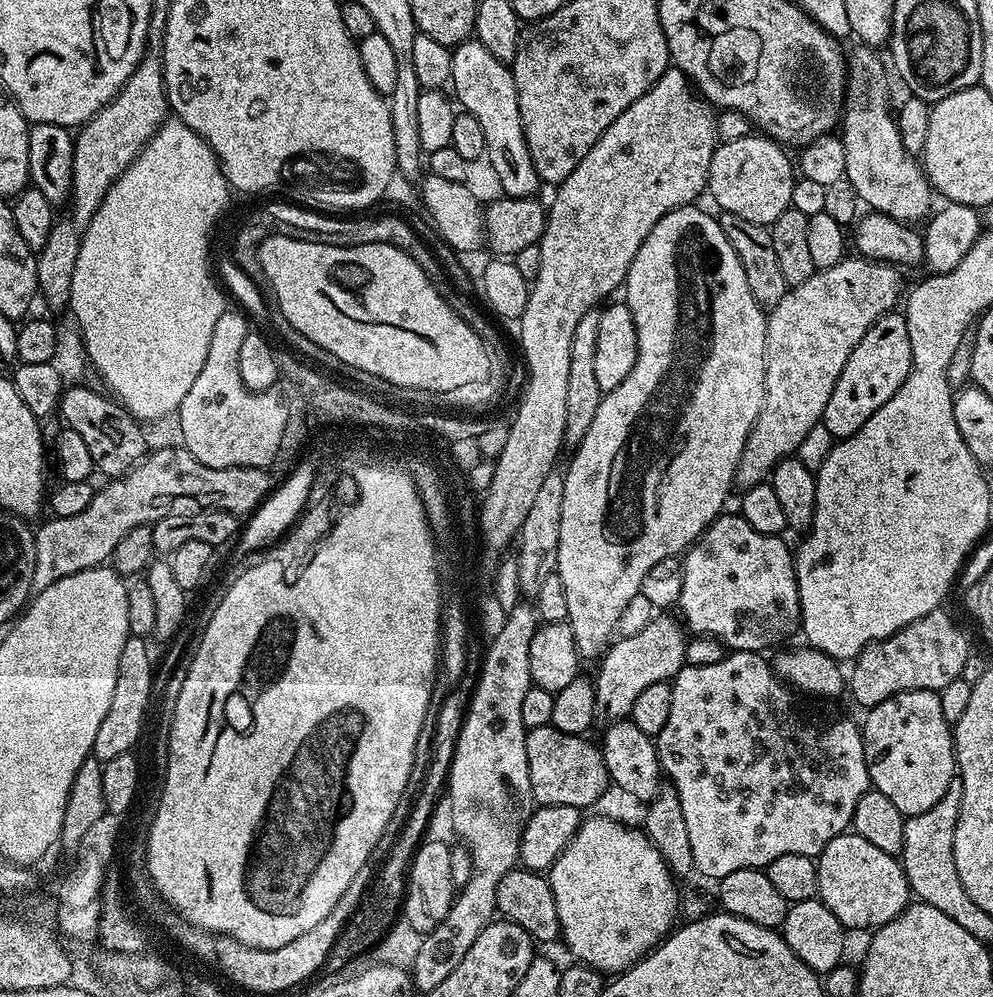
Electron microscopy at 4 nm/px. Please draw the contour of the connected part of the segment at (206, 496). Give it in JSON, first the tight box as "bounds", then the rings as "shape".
{"bounds":[33,448,274,593],"shape":[[[156,448],[124,475],[112,478],[104,489],[93,491],[90,506],[82,514],[52,516],[35,529],[33,593],[82,570],[99,568],[111,557],[118,542],[140,524],[153,525],[177,511],[176,500],[193,500],[197,509],[217,508],[237,518],[260,507],[274,487],[268,468],[215,468],[194,458],[187,448]]]}

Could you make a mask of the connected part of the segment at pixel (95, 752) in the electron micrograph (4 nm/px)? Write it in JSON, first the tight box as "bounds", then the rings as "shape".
{"bounds":[92,635,152,762],"shape":[[[129,635],[126,646],[122,646],[122,658],[118,658],[118,682],[114,682],[114,698],[110,698],[110,710],[106,710],[102,726],[98,726],[92,747],[92,756],[101,762],[132,752],[144,732],[144,715],[152,700],[152,656],[148,653],[148,643],[145,637]]]}

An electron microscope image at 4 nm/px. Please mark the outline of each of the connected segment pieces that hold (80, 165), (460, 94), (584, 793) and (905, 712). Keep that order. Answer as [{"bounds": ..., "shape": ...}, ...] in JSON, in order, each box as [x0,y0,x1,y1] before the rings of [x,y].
[{"bounds":[36,55,169,308],"shape":[[[145,55],[133,74],[122,86],[111,104],[94,114],[74,136],[72,163],[72,195],[66,205],[68,213],[61,215],[46,238],[46,246],[38,249],[36,269],[39,295],[52,308],[69,307],[70,282],[74,282],[74,266],[78,266],[78,250],[84,231],[100,209],[102,198],[110,186],[138,158],[160,125],[169,115],[168,95],[164,93],[164,65],[159,55]]]},{"bounds":[450,38,542,198],"shape":[[[474,38],[464,40],[452,48],[452,79],[450,88],[456,91],[454,100],[463,111],[474,114],[486,137],[486,154],[502,182],[504,196],[532,198],[542,188],[540,176],[534,170],[530,150],[526,146],[524,127],[518,106],[518,90],[512,77],[512,69],[502,63],[482,42]]]},{"bounds":[526,724,610,810],"shape":[[[551,724],[527,729],[526,762],[530,770],[530,790],[537,805],[574,806],[587,810],[610,788],[604,755],[583,735],[566,734]]]},{"bounds":[862,690,958,818],"shape":[[[910,690],[886,698],[886,702],[867,709],[865,716],[862,735],[871,787],[886,794],[906,818],[930,810],[958,772],[954,732],[942,715],[939,695]]]}]

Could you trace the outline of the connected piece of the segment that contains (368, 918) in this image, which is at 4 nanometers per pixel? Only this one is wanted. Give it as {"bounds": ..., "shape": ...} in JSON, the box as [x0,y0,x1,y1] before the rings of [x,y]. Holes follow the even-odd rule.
{"bounds":[323,806,430,973],"shape":[[[413,806],[407,809],[404,825],[402,823],[399,825],[390,850],[384,855],[384,859],[379,861],[372,880],[368,883],[367,890],[362,894],[354,914],[350,914],[350,918],[344,923],[338,934],[338,938],[324,963],[323,971],[325,973],[340,971],[343,973],[345,970],[351,969],[353,967],[351,964],[359,956],[366,954],[368,956],[377,944],[383,942],[388,931],[396,926],[397,921],[402,916],[404,894],[408,886],[408,870],[412,866],[412,858],[416,855],[416,849],[425,839],[429,828],[430,824],[420,824],[420,820],[416,820],[416,810]],[[343,968],[348,969],[343,970]]]}

